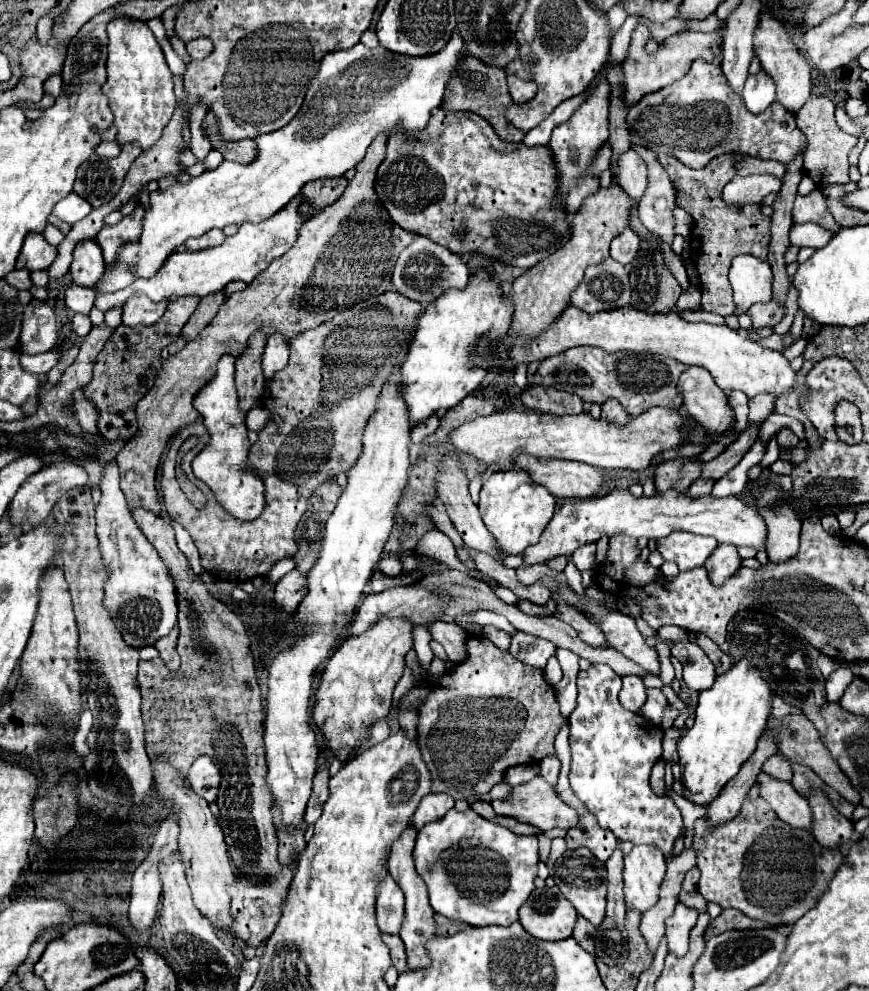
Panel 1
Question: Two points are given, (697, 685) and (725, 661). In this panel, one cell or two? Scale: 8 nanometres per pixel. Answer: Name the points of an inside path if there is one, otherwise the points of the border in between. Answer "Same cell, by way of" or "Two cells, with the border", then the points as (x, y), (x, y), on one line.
Two cells, with the border (688, 640), (693, 641), (696, 645), (699, 645), (704, 650), (704, 653), (706, 653), (706, 655), (712, 660), (712, 663), (714, 663), (717, 675)

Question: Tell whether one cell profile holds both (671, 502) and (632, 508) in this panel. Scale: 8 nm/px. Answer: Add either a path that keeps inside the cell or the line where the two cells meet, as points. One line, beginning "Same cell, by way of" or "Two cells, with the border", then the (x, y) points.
Same cell, by way of (655, 506)

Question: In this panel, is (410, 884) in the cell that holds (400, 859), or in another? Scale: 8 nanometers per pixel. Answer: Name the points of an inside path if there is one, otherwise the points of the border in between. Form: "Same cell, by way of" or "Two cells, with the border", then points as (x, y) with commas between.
Same cell, by way of (409, 871)

